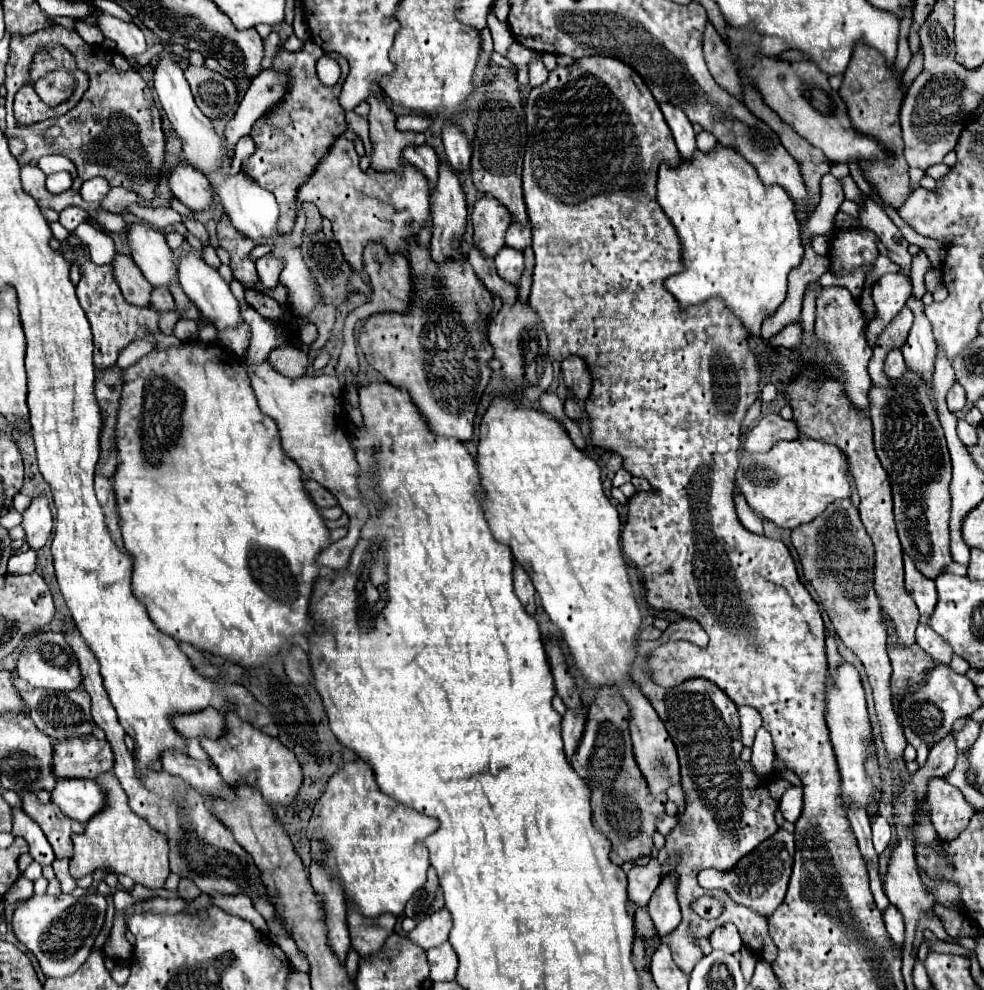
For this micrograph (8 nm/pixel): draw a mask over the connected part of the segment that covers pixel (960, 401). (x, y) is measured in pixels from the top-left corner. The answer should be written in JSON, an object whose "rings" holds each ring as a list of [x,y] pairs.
{"rings":[[[953,383],[953,387],[949,389],[949,393],[947,393],[947,405],[949,405],[949,409],[953,411],[953,413],[957,413],[957,411],[961,411],[963,407],[965,407],[965,389],[961,387],[961,383]]]}

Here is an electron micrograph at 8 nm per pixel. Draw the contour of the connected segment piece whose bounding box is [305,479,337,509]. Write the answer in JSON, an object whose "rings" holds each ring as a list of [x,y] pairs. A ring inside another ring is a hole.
{"rings":[[[305,481],[305,491],[309,493],[309,497],[311,497],[311,501],[317,505],[317,507],[335,507],[337,505],[337,499],[325,489],[325,487],[321,487],[317,481]]]}

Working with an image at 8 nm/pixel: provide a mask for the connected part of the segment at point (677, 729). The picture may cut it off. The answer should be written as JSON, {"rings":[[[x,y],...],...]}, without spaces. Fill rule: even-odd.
{"rings":[[[639,641],[637,645],[637,661],[633,665],[633,681],[641,687],[641,693],[649,699],[649,703],[653,705],[653,709],[657,711],[657,715],[661,717],[661,721],[665,723],[675,747],[677,747],[677,755],[679,755],[679,765],[681,765],[681,785],[683,785],[683,793],[685,793],[685,815],[677,815],[677,825],[675,829],[665,837],[665,847],[669,851],[669,855],[677,855],[679,853],[679,863],[675,867],[675,871],[679,873],[679,887],[677,887],[677,899],[679,899],[679,905],[681,905],[681,913],[683,913],[683,921],[681,925],[671,931],[669,935],[665,935],[665,939],[661,939],[663,943],[667,943],[673,951],[673,961],[679,965],[679,969],[683,973],[691,973],[691,969],[695,967],[695,963],[699,963],[703,959],[703,951],[695,945],[695,939],[697,935],[711,935],[711,931],[727,921],[731,921],[737,929],[739,929],[739,935],[741,939],[753,949],[753,953],[769,963],[775,961],[777,957],[777,947],[775,943],[771,941],[769,937],[769,931],[767,931],[767,919],[757,915],[755,911],[743,907],[743,905],[737,905],[735,901],[731,901],[731,897],[725,893],[725,891],[707,891],[703,889],[695,879],[699,875],[701,869],[729,869],[733,867],[741,857],[745,857],[749,851],[753,851],[761,841],[769,839],[779,827],[775,823],[775,817],[773,813],[777,811],[777,801],[771,799],[771,795],[767,793],[767,779],[755,775],[751,771],[751,763],[743,763],[741,761],[741,749],[743,749],[743,743],[741,739],[737,739],[737,705],[711,681],[707,679],[689,679],[685,681],[683,685],[677,685],[673,689],[665,689],[665,687],[659,687],[655,685],[649,675],[645,673],[643,669],[643,657],[645,657],[645,651],[649,651],[649,641]],[[701,895],[713,895],[717,899],[721,899],[725,903],[725,911],[723,915],[717,919],[717,921],[705,921],[703,917],[699,917],[691,905],[695,899],[699,899]]]}

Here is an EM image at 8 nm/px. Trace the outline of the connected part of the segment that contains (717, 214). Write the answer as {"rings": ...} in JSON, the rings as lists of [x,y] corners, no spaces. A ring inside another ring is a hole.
{"rings":[[[717,143],[709,153],[695,149],[693,159],[681,161],[679,167],[663,163],[659,167],[657,201],[673,221],[683,245],[685,271],[665,281],[667,291],[671,291],[683,307],[705,303],[709,297],[721,297],[735,317],[743,321],[751,337],[759,339],[761,323],[771,317],[787,297],[789,271],[803,259],[799,221],[787,191],[781,187],[765,187],[757,171],[753,171],[753,165],[749,165],[735,149]]]}

